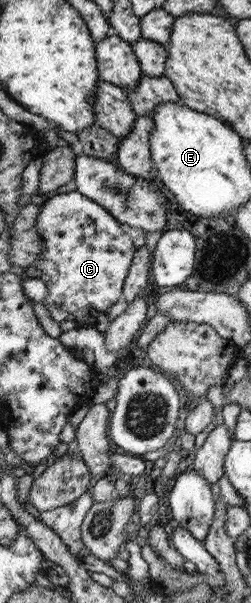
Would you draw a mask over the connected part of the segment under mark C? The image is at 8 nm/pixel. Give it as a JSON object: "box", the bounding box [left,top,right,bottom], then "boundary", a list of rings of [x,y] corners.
{"box":[18,190,134,326],"boundary":[[[76,190],[56,194],[39,206],[35,229],[43,251],[30,267],[22,268],[18,279],[40,279],[48,293],[43,305],[56,322],[71,321],[90,326],[96,317],[120,297],[134,253],[132,232],[125,229],[101,205]]]}

